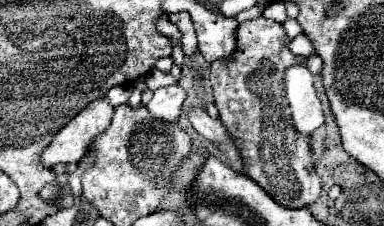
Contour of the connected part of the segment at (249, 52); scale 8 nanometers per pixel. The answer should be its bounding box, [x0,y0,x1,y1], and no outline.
[210,16,322,208]

